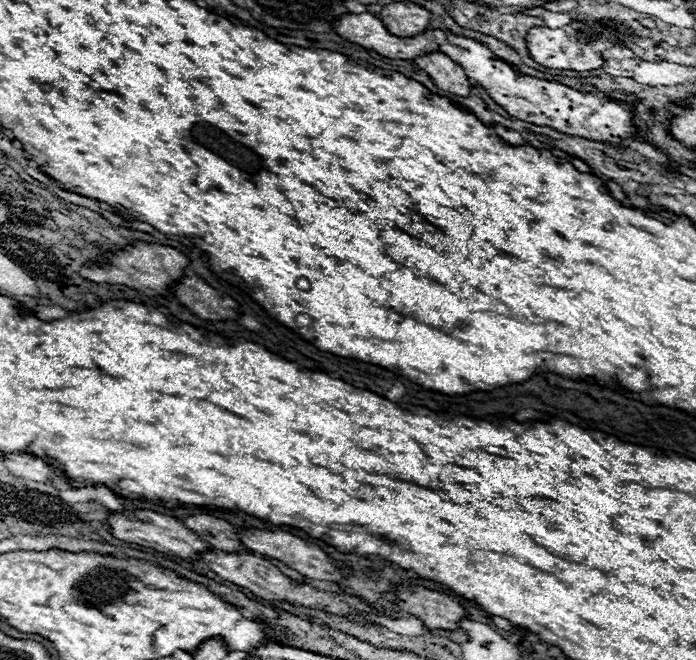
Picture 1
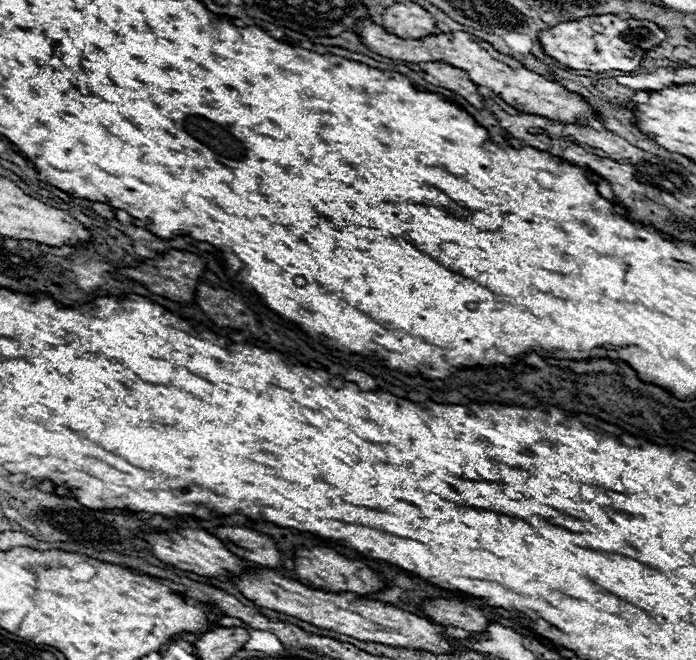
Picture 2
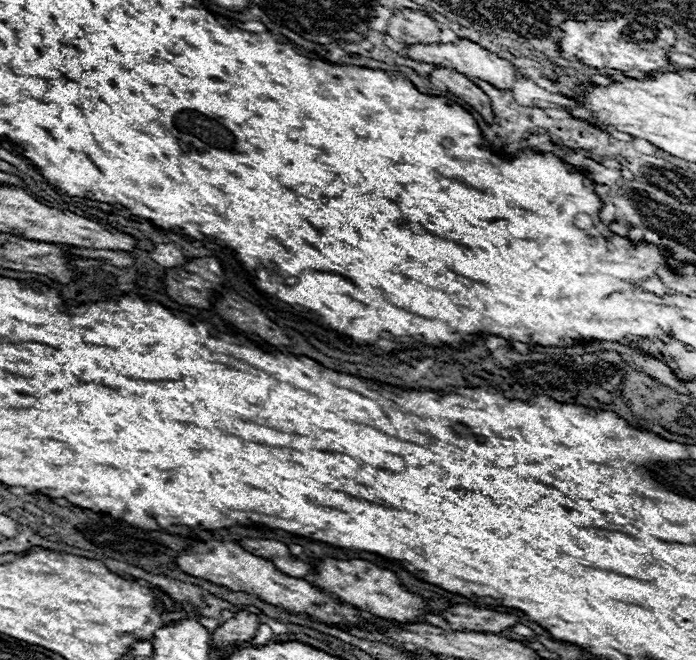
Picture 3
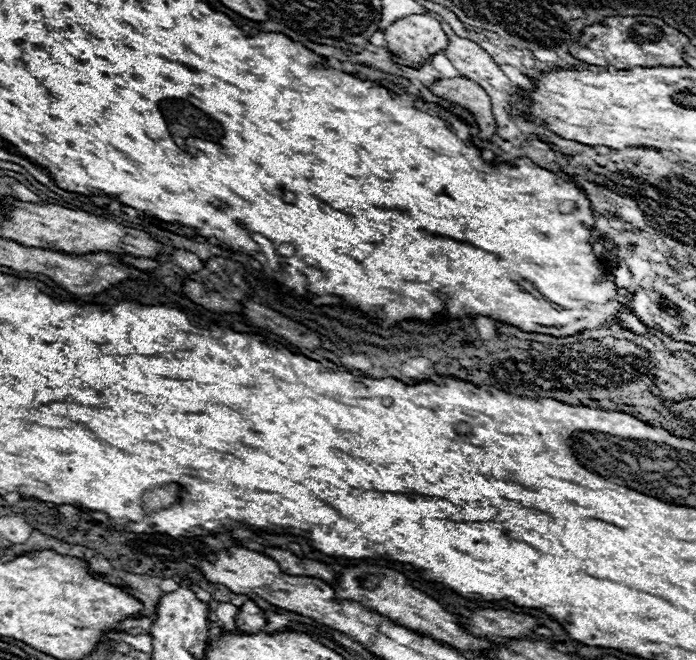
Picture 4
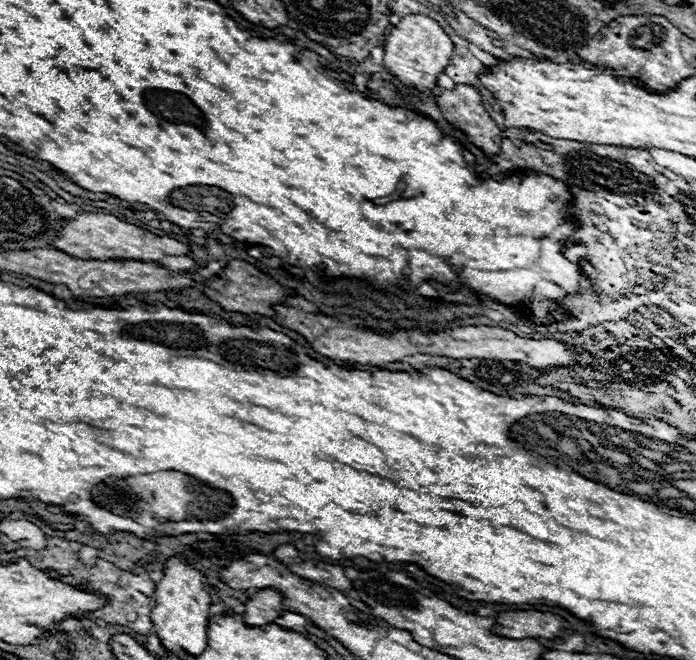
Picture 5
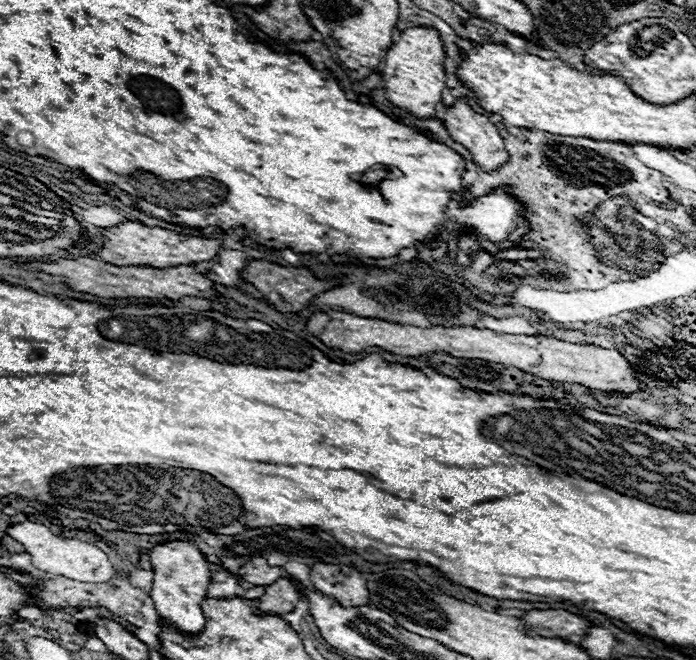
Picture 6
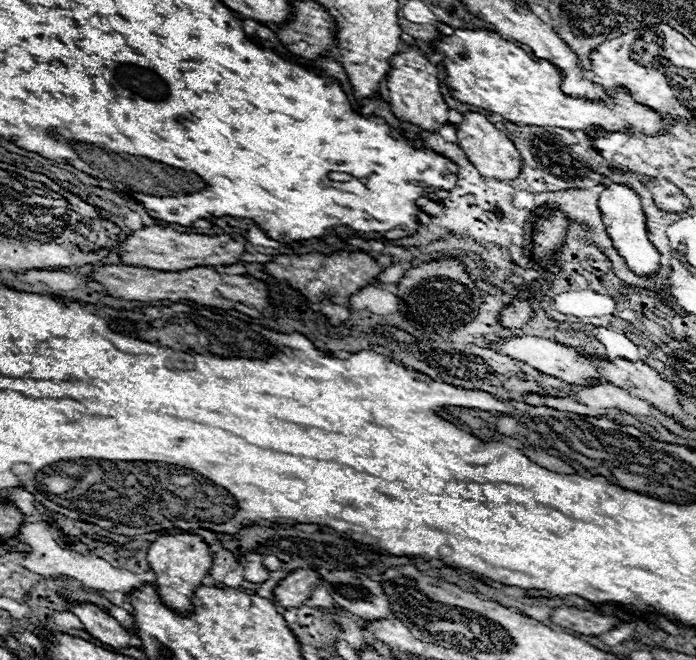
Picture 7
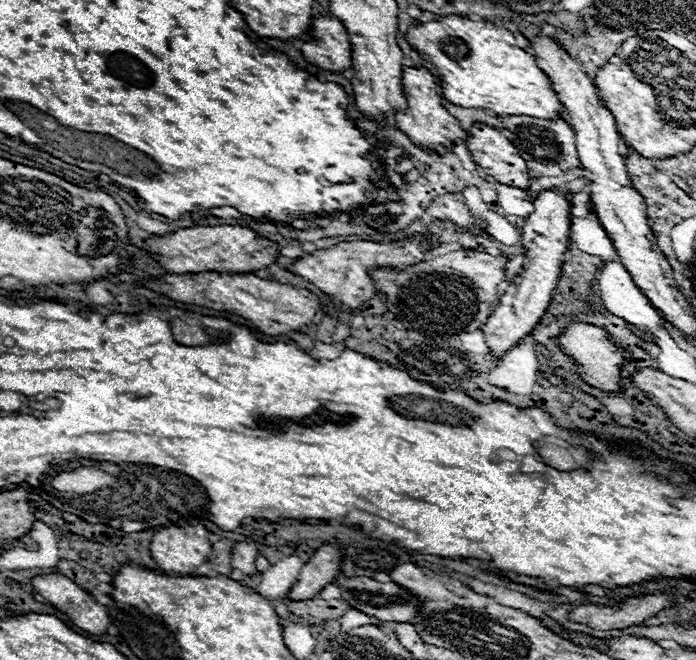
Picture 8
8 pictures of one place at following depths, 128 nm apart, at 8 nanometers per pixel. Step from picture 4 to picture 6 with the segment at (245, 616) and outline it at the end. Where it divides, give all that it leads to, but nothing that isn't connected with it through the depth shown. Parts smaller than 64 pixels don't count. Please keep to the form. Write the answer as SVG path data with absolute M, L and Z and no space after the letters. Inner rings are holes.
M280 578L278 582L266 586L266 592L256 600L256 612L282 616L286 612L292 612L298 600L300 594L296 586L288 578Z

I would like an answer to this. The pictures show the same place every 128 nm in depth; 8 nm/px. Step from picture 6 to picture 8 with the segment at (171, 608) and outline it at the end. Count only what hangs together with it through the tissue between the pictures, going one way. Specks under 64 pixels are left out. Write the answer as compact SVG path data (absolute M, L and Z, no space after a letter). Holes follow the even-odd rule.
M202 524L164 528L154 534L150 554L166 574L192 574L212 554L208 534Z

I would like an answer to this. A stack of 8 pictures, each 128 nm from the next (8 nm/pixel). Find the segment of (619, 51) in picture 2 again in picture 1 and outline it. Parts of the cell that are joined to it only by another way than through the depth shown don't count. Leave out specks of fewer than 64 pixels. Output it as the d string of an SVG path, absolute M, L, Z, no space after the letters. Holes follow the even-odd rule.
M572 22L568 26L562 28L532 28L526 34L526 46L528 46L528 54L534 62L538 62L544 68L558 68L558 70L576 70L576 72L584 72L584 70L594 70L600 68L604 64L602 60L602 52L616 46L614 38L610 34L596 34L596 40L578 40L576 32L578 28L584 28L584 22Z

